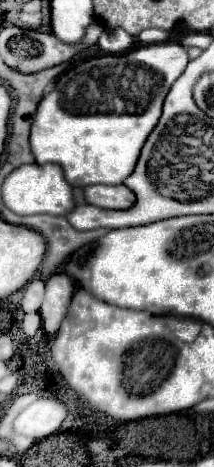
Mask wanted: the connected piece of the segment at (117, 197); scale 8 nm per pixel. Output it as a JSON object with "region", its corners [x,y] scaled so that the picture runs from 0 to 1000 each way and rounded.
{"region":[[[579,394],[561,398],[402,398],[393,424],[411,437],[458,445],[514,445],[514,450],[598,450],[617,433],[636,433],[636,420],[617,407],[598,407]]]}

